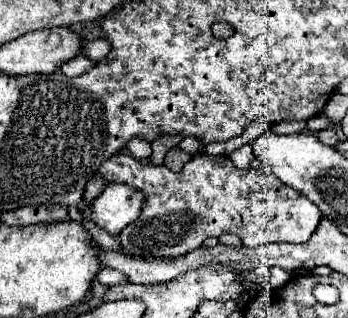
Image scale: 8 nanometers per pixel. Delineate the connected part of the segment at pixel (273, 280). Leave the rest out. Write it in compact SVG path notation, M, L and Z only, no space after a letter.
M270 268L270 284L274 288L284 286L288 280L290 280L290 274L288 272L284 272L282 268Z

